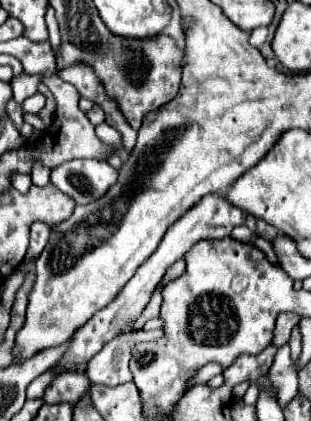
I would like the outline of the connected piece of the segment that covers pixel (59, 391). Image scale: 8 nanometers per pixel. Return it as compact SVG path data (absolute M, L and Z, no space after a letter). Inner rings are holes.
M71 372L71 374L63 374L59 376L51 388L47 388L43 400L47 404L77 404L85 392L91 388L91 380L85 376L85 374L79 374L79 372Z

